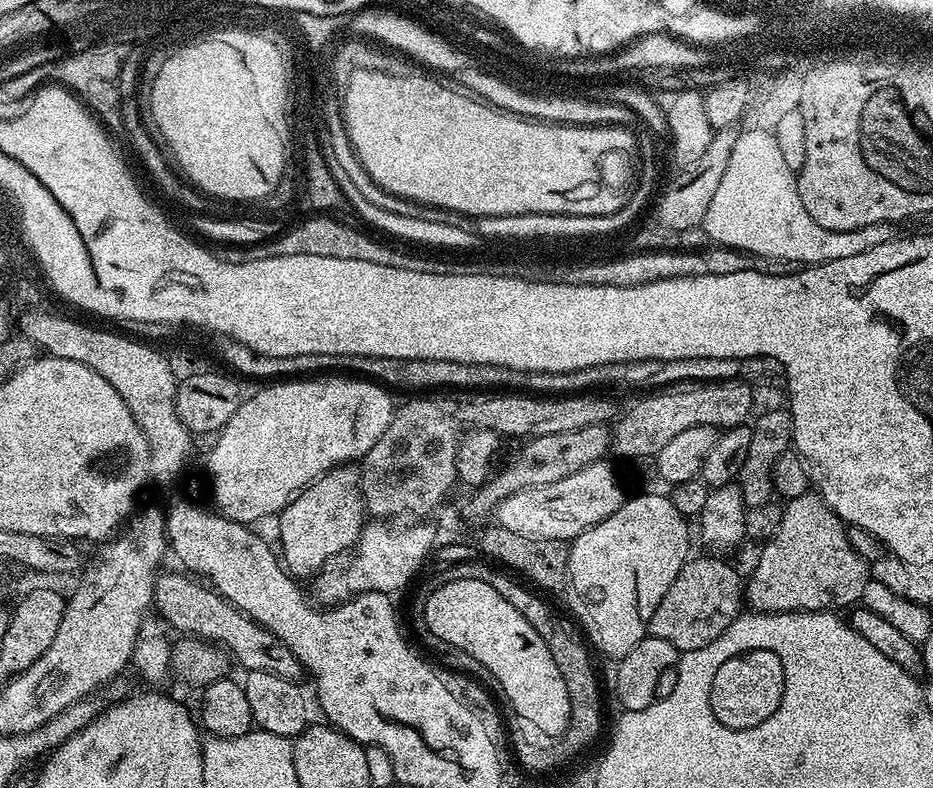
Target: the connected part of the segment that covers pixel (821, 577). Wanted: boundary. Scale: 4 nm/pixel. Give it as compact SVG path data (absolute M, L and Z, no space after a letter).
M809 490L784 504L782 522L778 534L763 545L752 581L746 584L746 604L758 612L831 612L851 609L864 599L864 591L870 579L869 561L863 560L850 546L848 528L819 494Z

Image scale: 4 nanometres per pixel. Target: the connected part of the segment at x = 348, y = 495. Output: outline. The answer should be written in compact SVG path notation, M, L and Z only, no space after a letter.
M341 466L331 468L329 472L319 476L313 484L303 488L294 499L279 513L280 520L280 548L283 563L287 571L293 577L308 576L312 578L321 570L333 563L335 556L340 556L344 551L355 549L356 543L360 541L360 533L364 530L366 523L366 509L364 496L360 492L360 482L357 473L351 467Z

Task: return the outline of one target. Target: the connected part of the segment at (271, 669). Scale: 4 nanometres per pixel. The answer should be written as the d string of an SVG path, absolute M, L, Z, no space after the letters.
M168 572L165 576L163 573L156 577L154 608L169 629L177 628L185 637L207 640L208 643L223 648L235 663L237 660L248 672L278 674L278 678L287 680L301 679L302 669L290 646L283 644L273 632L235 608L219 592L199 579L180 572Z

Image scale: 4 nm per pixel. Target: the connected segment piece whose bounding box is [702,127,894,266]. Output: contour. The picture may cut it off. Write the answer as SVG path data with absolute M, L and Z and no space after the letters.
M751 127L736 137L722 182L718 182L714 198L710 198L704 209L702 227L712 244L725 244L728 248L753 252L768 260L785 260L788 266L852 260L854 254L862 254L894 238L891 224L862 226L857 232L835 232L826 230L826 226L818 226L818 222L806 214L806 206L802 206L796 173L782 159L775 135Z

